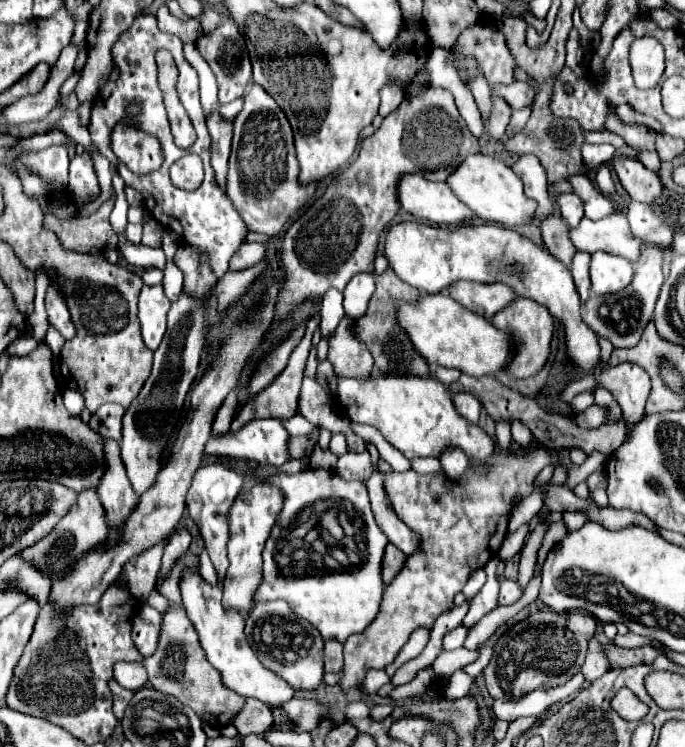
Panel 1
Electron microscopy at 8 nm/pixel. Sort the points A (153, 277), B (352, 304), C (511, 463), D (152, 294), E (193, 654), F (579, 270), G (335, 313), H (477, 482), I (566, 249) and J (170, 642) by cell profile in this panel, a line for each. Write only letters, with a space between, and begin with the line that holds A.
A
B
C H
D
E J
F
G
I

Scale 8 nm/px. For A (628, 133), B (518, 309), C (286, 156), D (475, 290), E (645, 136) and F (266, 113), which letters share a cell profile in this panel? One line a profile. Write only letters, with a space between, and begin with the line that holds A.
A E
B
C F
D

